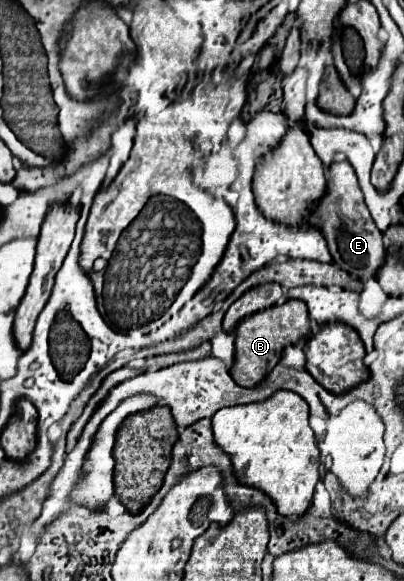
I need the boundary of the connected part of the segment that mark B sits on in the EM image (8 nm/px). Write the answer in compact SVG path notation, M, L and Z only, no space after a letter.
M287 299L283 305L273 305L241 319L235 327L235 361L229 369L235 383L243 387L253 387L265 377L265 371L281 359L281 351L289 343L297 343L311 333L307 307L299 299Z

